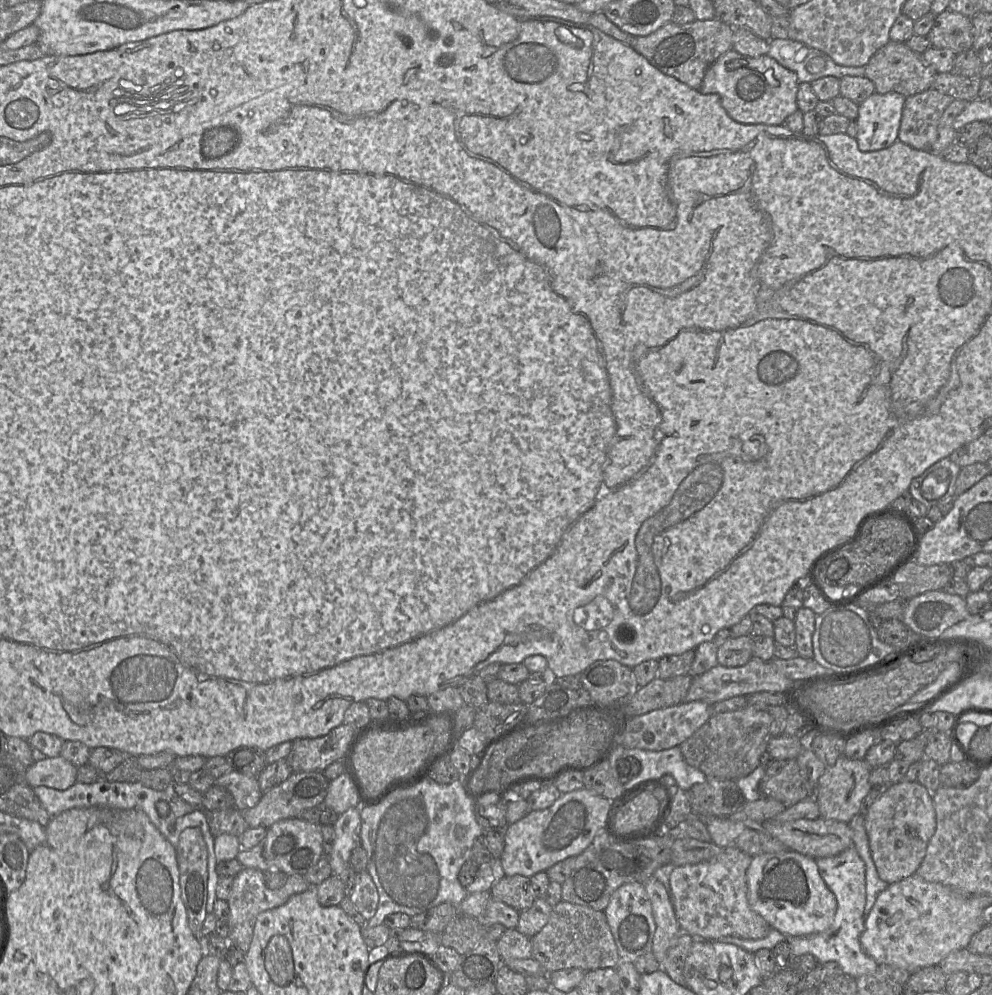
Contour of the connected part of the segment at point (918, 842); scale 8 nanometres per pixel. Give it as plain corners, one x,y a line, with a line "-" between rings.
917,781
889,784
868,809
864,826
872,859
881,880
889,885
916,873
936,830
933,794

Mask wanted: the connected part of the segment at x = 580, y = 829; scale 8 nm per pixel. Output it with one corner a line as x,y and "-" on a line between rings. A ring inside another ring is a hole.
582,788
564,793
550,807
531,810
520,820
508,824
504,830
505,846
498,860
498,874
530,878
559,861
581,854
600,830
605,831
611,802

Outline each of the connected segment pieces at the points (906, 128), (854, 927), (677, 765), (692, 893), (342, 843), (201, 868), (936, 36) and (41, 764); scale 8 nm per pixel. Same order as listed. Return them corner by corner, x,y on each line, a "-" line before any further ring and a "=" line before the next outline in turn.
933,87
906,97
898,140
919,150
930,150
938,137
939,121
953,100
=
854,846
832,857
816,859
818,871
837,900
837,910
831,926
824,932
803,937
786,936
795,957
811,954
818,964
830,961
838,963
845,975
857,979
872,974
878,964
862,949
860,936
865,929
866,868
=
676,746
662,751
650,751
637,748
624,748
623,756
632,756
640,761
640,773
630,780
629,787
637,787
648,782
660,781
663,775
671,775
678,788
688,791
693,785
705,782
706,775
688,765
=
734,847
723,848
713,859
676,866
669,878
669,894
682,932
695,939
718,940
725,936
762,939
771,928
753,911
747,897
746,873
752,857
=
360,806
351,807
334,823
335,840
332,851
326,855
332,869
332,876
339,877
350,866
353,848
360,843
361,815
=
188,827
179,836
176,847
176,859
179,870
181,898
187,911
188,924
193,934
202,941
201,929
207,916
208,895
208,849
199,828
=
948,9
936,17
926,37
932,47
950,49
957,55
972,48
972,19
=
61,756
34,761
26,772
28,784
66,790
77,782
78,768

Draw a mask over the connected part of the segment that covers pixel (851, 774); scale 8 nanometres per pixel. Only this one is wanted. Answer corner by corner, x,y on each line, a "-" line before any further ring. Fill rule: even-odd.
842,755
836,763
827,767
818,780
814,798
819,806
820,818
849,823
863,811
863,803
871,789
869,776
871,768
863,760
851,760

